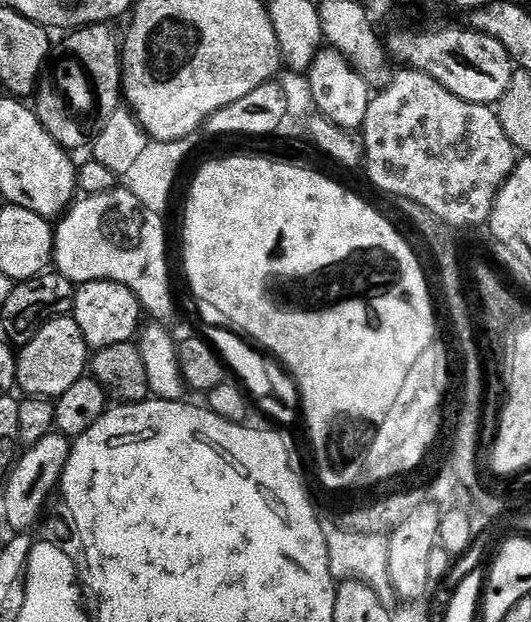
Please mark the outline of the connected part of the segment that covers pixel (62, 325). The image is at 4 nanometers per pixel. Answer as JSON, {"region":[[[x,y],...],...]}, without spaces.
{"region":[[[72,317],[52,319],[33,340],[20,348],[17,356],[17,387],[25,390],[29,397],[56,401],[60,395],[67,393],[75,381],[86,378],[87,368],[91,363],[91,349]]]}

